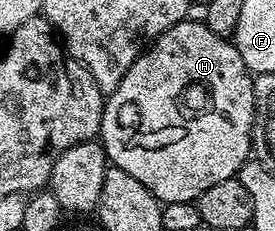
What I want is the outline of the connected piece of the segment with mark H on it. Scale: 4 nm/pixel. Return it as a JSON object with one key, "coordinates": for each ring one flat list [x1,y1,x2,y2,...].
{"coordinates":[[182,21,171,29,157,36,152,44,141,52,141,56,134,61,131,69,119,81,113,94,105,99,105,112,101,118,101,133,99,142,105,149,106,160,112,166,123,169,123,173,131,173,139,185,143,185,162,204,183,201,192,203,203,193,203,189,211,189,211,185,219,185,219,181,234,178,241,166,247,162,251,155,249,138,253,128,253,75,247,69,243,57,239,57,237,44,224,35,211,33,205,22,191,23]]}

